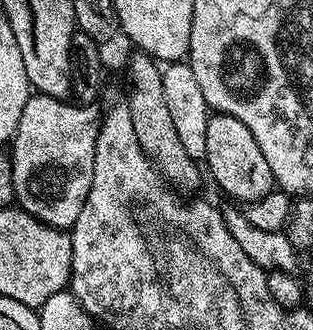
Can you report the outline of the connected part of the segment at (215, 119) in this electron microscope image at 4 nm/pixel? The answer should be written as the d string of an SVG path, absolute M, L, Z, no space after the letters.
M210 113L207 120L207 152L203 159L209 165L209 174L217 181L217 186L225 194L238 198L241 204L248 204L267 196L275 188L273 173L268 166L263 151L259 149L255 136L247 129L247 124L235 120L235 116Z

